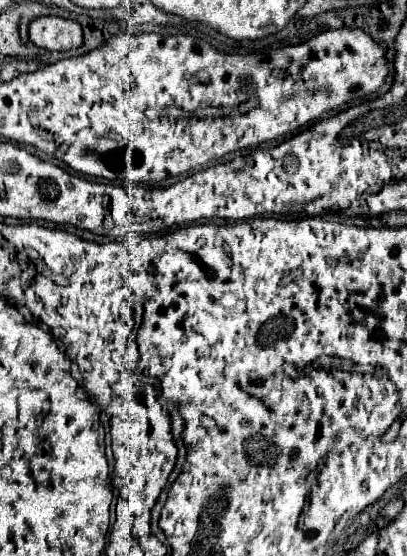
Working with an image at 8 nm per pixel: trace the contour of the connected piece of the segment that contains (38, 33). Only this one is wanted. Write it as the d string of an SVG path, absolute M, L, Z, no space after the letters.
M40 16L30 22L30 40L46 50L72 50L84 42L82 26L60 16Z

